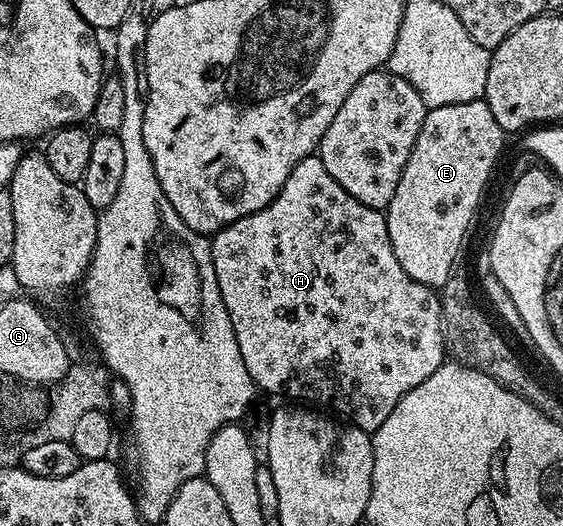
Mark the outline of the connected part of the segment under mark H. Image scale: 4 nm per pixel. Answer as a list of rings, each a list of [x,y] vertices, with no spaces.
[[[318,155],[301,159],[297,167],[285,179],[285,187],[267,204],[264,209],[253,215],[245,215],[210,238],[213,267],[217,271],[217,287],[221,287],[221,299],[225,299],[225,311],[229,311],[229,319],[233,323],[233,335],[237,335],[237,347],[241,347],[241,359],[245,359],[245,368],[255,380],[256,386],[267,393],[276,393],[279,399],[294,399],[299,403],[310,403],[315,407],[328,405],[340,413],[340,418],[373,435],[389,419],[389,411],[397,407],[397,403],[417,383],[425,383],[437,367],[445,363],[445,346],[443,344],[443,320],[439,306],[439,293],[430,285],[422,285],[409,275],[405,275],[405,267],[397,263],[397,255],[393,255],[393,247],[389,243],[386,216],[373,207],[365,207],[365,203],[357,203],[329,171],[321,163]]]

